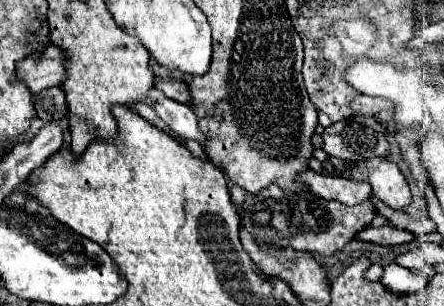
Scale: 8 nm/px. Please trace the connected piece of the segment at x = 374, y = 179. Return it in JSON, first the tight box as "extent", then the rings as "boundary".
{"extent":[342,158,410,210],"boundary":[[[372,158],[364,162],[356,162],[354,166],[346,166],[342,170],[344,178],[356,182],[368,182],[374,194],[384,200],[390,208],[404,210],[410,204],[410,188],[400,168],[386,158]]]}

